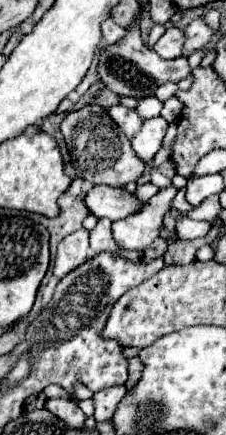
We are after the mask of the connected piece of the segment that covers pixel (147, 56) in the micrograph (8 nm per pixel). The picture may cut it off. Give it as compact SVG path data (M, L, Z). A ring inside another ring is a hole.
M132 23L132 27L126 29L126 35L120 43L114 43L112 47L104 47L100 51L100 61L98 61L98 81L104 83L104 87L112 89L116 95L126 95L126 97L146 97L152 95L156 87L160 87L166 81L178 83L190 73L188 59L186 57L176 57L176 59L162 59L156 55L152 49L148 49L142 43L140 37L140 23Z

